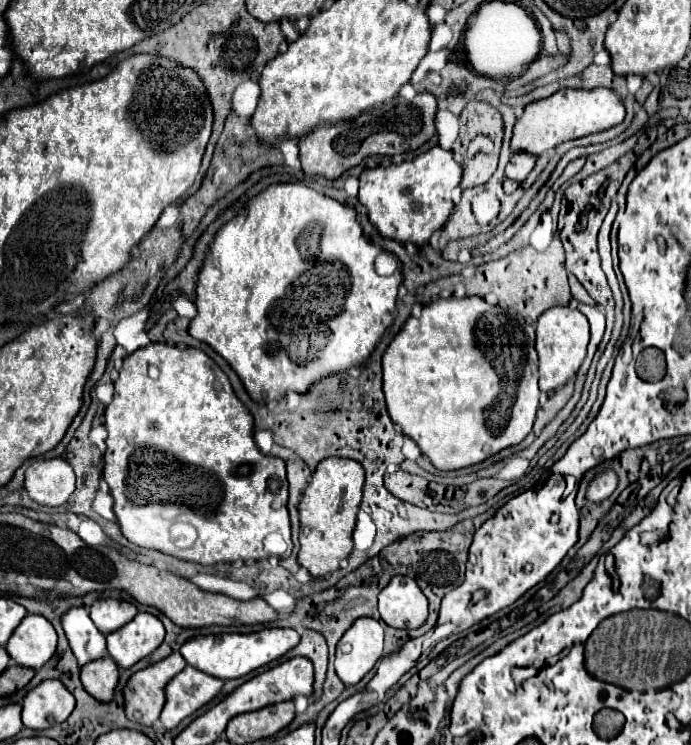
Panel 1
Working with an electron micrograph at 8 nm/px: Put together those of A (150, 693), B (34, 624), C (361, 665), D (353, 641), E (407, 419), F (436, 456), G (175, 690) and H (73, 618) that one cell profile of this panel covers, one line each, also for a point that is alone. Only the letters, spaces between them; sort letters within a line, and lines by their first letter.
A
B
C D
E F
G
H

